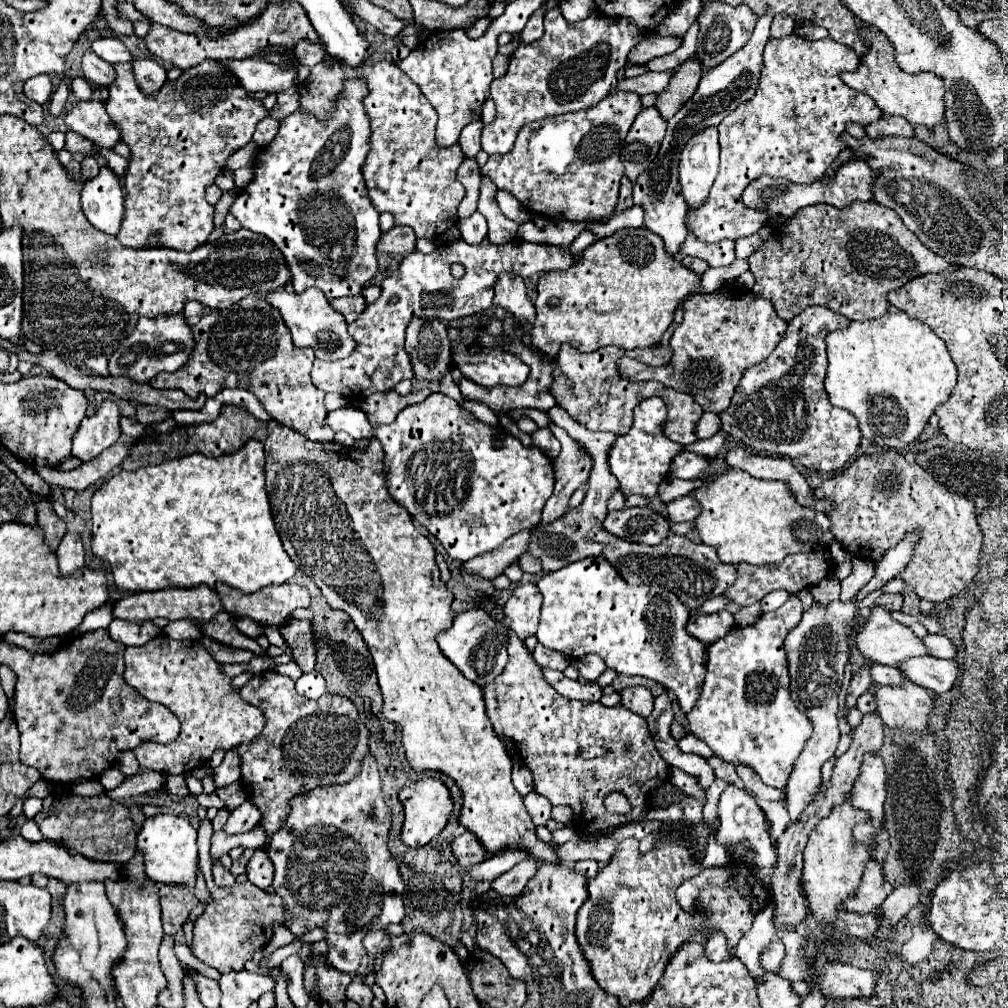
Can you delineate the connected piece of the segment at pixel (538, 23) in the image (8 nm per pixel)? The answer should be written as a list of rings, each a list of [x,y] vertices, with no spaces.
[[[538,8],[538,10],[530,16],[526,28],[520,32],[520,46],[532,44],[532,42],[536,42],[536,40],[542,38],[542,34],[544,34],[542,20],[544,20],[544,12],[542,12],[542,8]]]

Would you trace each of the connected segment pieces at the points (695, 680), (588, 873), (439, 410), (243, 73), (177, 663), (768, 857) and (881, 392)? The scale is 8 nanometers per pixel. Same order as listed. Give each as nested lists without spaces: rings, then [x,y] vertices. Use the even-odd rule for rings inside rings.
[[[580,560],[578,564],[568,564],[556,572],[548,572],[538,580],[538,588],[544,596],[540,624],[536,630],[536,640],[552,650],[558,650],[570,658],[580,658],[584,654],[598,654],[608,668],[614,668],[626,676],[644,676],[664,684],[672,690],[684,712],[690,712],[698,692],[702,690],[702,680],[706,672],[706,646],[686,632],[688,608],[666,588],[656,584],[630,586],[606,560]]]
[[[578,860],[576,872],[582,872],[586,878],[592,878],[598,872],[598,862],[596,860]]]
[[[438,392],[438,394],[432,394],[430,398],[426,398],[426,400],[420,402],[420,404],[414,404],[414,406],[404,408],[404,410],[398,414],[396,422],[392,422],[392,424],[388,424],[388,426],[372,426],[370,420],[368,420],[368,416],[366,416],[362,410],[358,410],[358,408],[340,408],[340,410],[334,410],[334,412],[330,412],[330,416],[326,418],[326,422],[332,426],[334,432],[344,430],[344,432],[348,432],[354,440],[372,440],[372,438],[380,440],[382,450],[384,450],[384,474],[386,474],[386,486],[388,486],[390,496],[394,498],[394,502],[398,502],[400,506],[404,506],[404,508],[410,512],[410,516],[412,516],[418,524],[422,524],[432,536],[436,536],[436,538],[442,542],[442,546],[446,548],[448,556],[450,556],[452,560],[458,560],[458,562],[468,562],[468,560],[472,560],[474,556],[486,554],[486,552],[498,548],[498,546],[500,546],[506,538],[510,538],[512,534],[536,526],[536,524],[540,522],[542,508],[544,508],[546,500],[552,496],[552,490],[554,490],[552,460],[550,460],[540,448],[534,448],[534,446],[528,448],[528,446],[524,446],[518,438],[514,438],[510,432],[500,432],[498,428],[480,422],[472,412],[464,410],[456,400],[452,400],[452,398],[448,398],[448,396],[440,394],[440,392]],[[494,440],[500,440],[502,446],[494,446]]]
[[[258,56],[246,60],[226,60],[224,68],[238,80],[238,84],[246,92],[282,92],[292,88],[296,78],[294,70],[266,64],[266,60],[260,60]]]
[[[160,634],[144,646],[130,646],[124,652],[124,680],[134,686],[146,700],[168,706],[182,722],[182,732],[170,744],[140,744],[134,754],[144,770],[164,774],[188,774],[204,766],[216,750],[232,750],[254,740],[266,724],[260,708],[240,698],[220,664],[206,652],[198,640],[170,640]]]
[[[728,786],[728,790],[720,796],[720,808],[718,808],[718,818],[720,818],[720,828],[716,832],[716,842],[722,846],[736,846],[738,854],[744,854],[744,848],[750,848],[754,854],[744,854],[748,862],[752,862],[754,874],[766,888],[770,890],[770,868],[776,864],[776,850],[772,846],[770,834],[768,834],[768,822],[756,800],[746,792],[736,786]],[[742,842],[742,846],[738,846]]]
[[[890,310],[880,318],[850,322],[848,328],[830,332],[826,336],[826,354],[828,372],[824,386],[832,406],[846,408],[848,412],[852,412],[860,422],[862,436],[878,444],[878,448],[882,450],[904,450],[908,444],[912,444],[928,424],[936,404],[946,402],[956,384],[956,366],[946,350],[944,340],[936,336],[930,326],[918,322],[916,318],[910,318],[902,310]],[[876,374],[880,374],[882,380],[890,382],[892,388],[886,390],[876,384]]]

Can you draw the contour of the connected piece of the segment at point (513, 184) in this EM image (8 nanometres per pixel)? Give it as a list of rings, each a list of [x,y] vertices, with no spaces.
[[[614,92],[606,96],[606,100],[598,102],[594,108],[524,124],[516,136],[514,148],[506,154],[490,156],[488,162],[480,168],[480,174],[488,176],[498,186],[498,190],[510,192],[532,214],[542,214],[548,220],[588,222],[608,218],[616,210],[620,178],[624,176],[624,166],[620,160],[622,142],[630,130],[630,124],[634,122],[636,112],[640,110],[642,104],[638,96],[634,96],[632,92]]]

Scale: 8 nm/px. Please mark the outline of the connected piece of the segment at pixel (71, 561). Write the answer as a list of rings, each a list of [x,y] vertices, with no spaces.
[[[76,532],[64,534],[56,554],[58,554],[58,564],[60,564],[62,574],[72,574],[84,566],[84,548],[82,548],[82,540]]]

